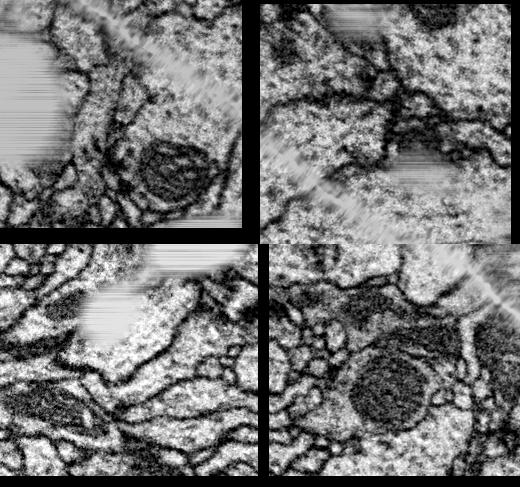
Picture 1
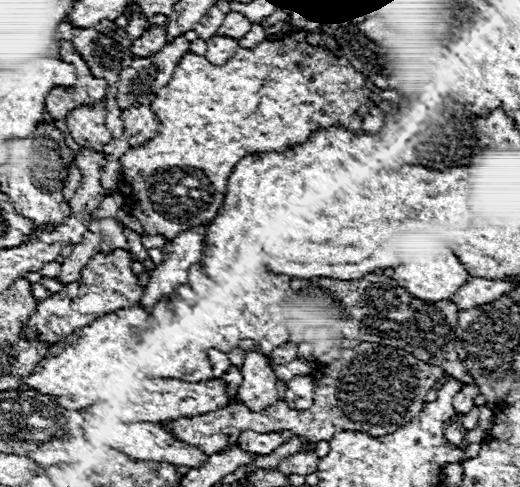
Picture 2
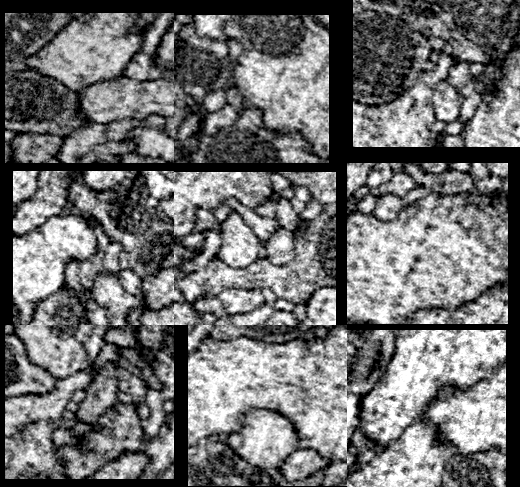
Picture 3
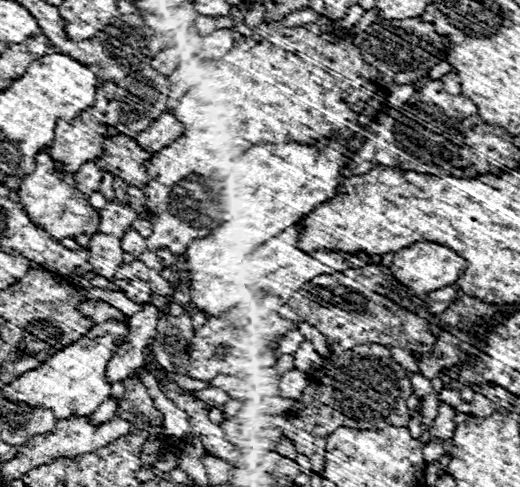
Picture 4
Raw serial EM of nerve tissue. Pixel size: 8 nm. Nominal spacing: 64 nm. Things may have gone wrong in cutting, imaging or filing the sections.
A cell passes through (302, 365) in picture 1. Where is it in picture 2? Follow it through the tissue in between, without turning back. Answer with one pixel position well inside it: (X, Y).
(285, 354)

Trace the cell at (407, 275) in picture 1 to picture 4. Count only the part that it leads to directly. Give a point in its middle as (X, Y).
(424, 267)

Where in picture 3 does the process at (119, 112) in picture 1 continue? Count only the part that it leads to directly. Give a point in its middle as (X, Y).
(160, 291)

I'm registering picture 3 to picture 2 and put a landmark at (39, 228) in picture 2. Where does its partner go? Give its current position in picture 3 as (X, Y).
(51, 372)

